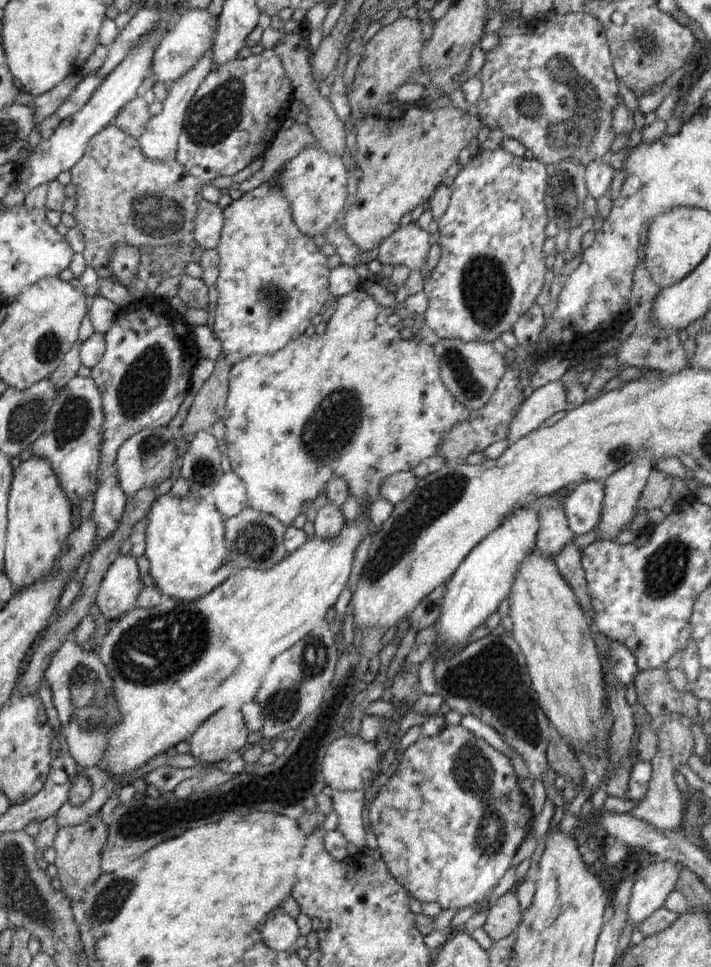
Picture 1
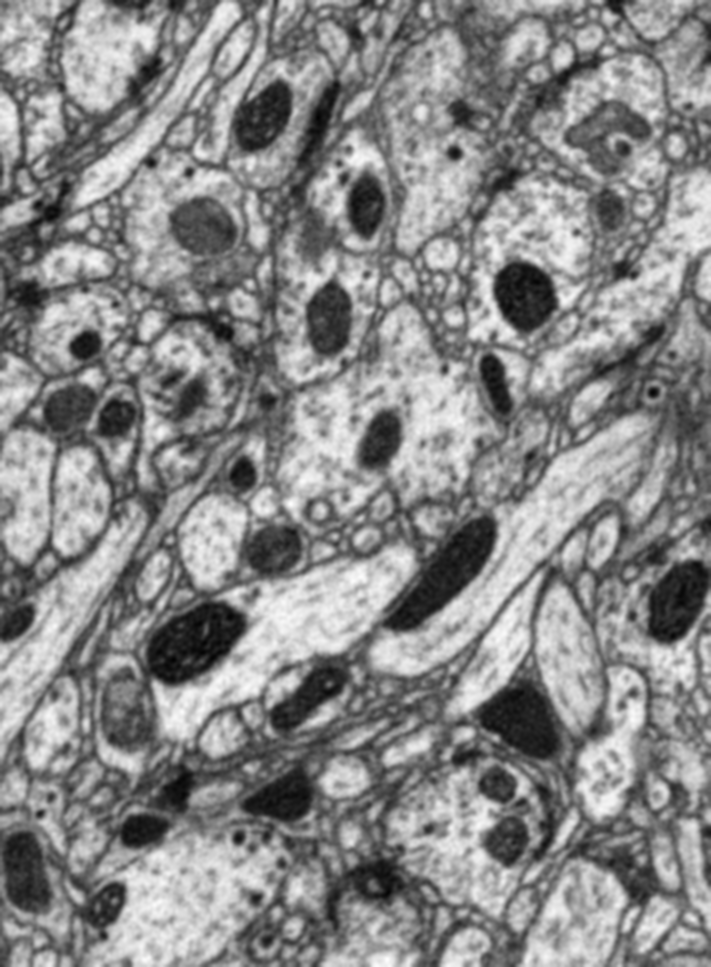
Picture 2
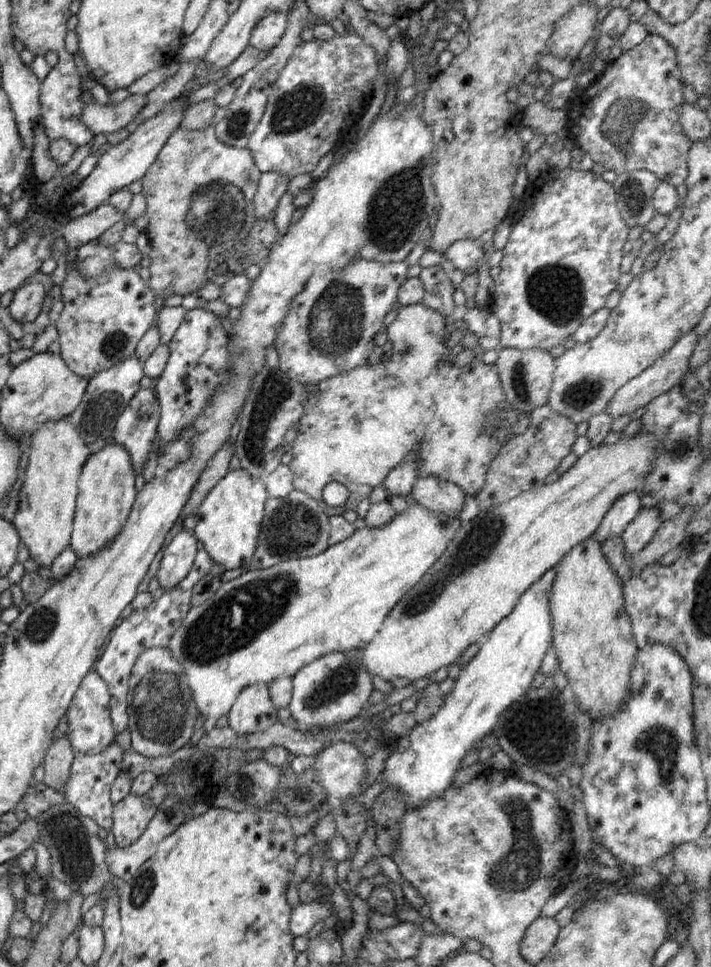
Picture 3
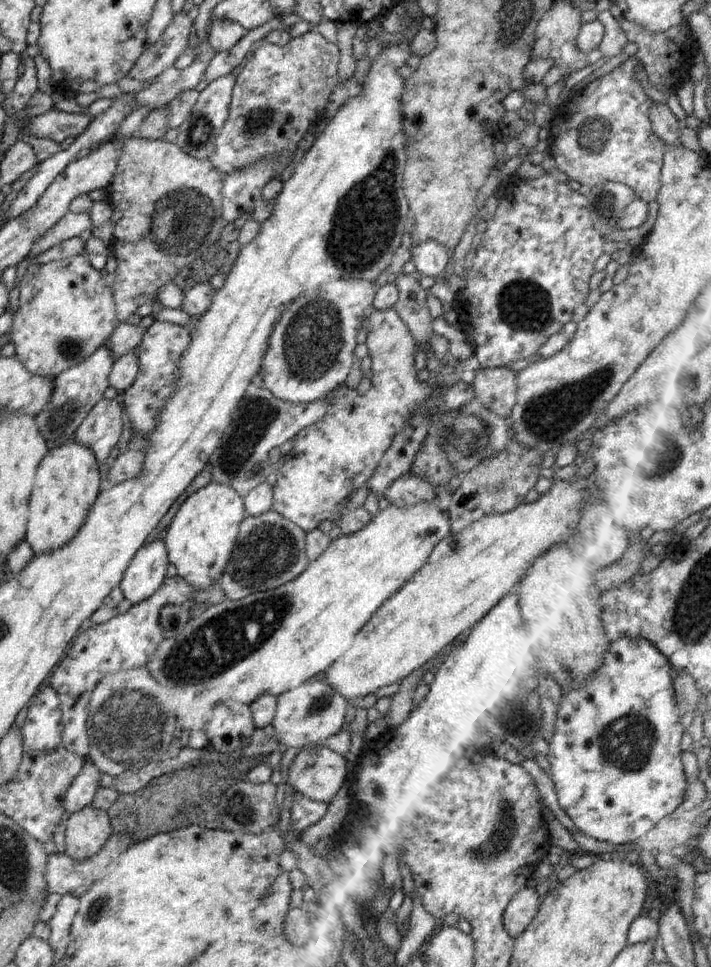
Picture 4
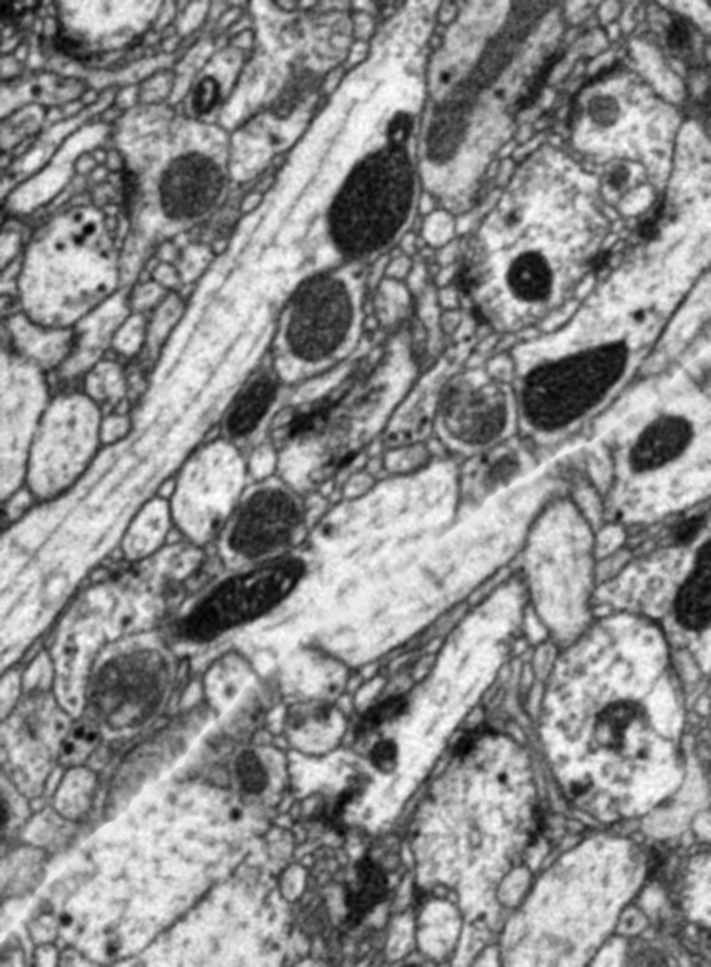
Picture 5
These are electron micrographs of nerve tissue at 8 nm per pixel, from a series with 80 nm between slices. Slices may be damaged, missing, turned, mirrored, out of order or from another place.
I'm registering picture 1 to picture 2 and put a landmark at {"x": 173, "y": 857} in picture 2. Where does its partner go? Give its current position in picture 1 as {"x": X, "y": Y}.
{"x": 176, "y": 849}

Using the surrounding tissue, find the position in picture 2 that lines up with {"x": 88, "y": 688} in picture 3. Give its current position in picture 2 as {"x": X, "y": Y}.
{"x": 60, "y": 693}

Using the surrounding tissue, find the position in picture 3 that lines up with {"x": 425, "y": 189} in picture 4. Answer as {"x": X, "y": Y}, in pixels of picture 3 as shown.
{"x": 457, "y": 183}

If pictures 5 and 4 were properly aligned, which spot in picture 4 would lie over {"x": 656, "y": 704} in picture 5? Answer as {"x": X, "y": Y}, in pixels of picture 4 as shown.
{"x": 659, "y": 721}

